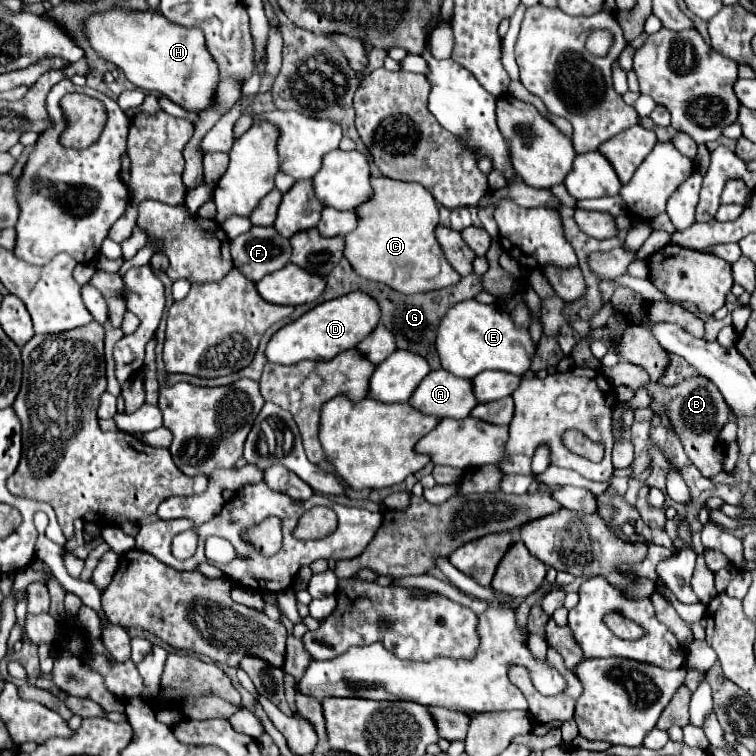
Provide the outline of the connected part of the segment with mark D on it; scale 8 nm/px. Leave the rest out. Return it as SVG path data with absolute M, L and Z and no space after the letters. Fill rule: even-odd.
M353 291L347 293L343 299L331 299L327 303L321 303L303 313L297 321L281 327L267 343L265 357L269 363L279 365L295 365L303 359L327 361L339 355L341 351L353 349L377 327L377 323L379 323L379 305L375 305L375 301L369 299L365 293Z

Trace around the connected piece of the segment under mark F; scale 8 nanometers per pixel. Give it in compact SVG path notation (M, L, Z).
M251 227L231 241L231 257L235 269L257 283L289 263L291 245L273 227Z

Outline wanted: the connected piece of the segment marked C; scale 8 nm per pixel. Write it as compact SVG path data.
M371 177L371 187L373 187L371 199L355 207L357 229L345 235L345 259L351 263L353 271L363 279L385 283L403 295L427 293L457 285L461 281L461 275L447 263L435 239L439 209L433 195L419 183L403 183L387 177Z

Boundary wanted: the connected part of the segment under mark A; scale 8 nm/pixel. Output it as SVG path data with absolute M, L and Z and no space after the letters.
M443 369L431 371L419 387L413 391L409 405L425 415L465 419L469 411L477 405L471 383L463 381Z

